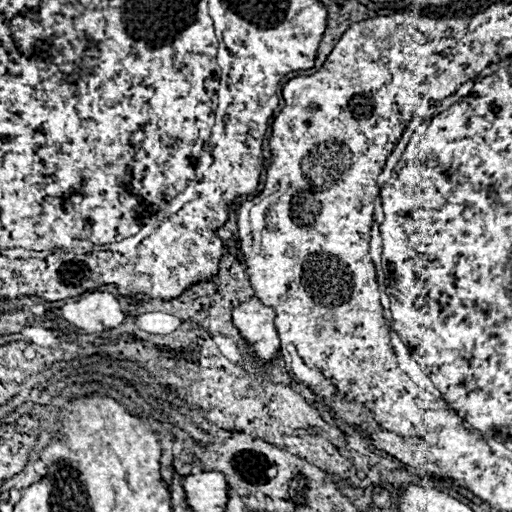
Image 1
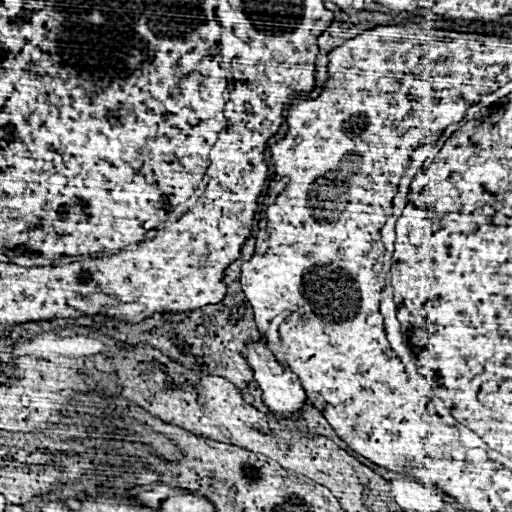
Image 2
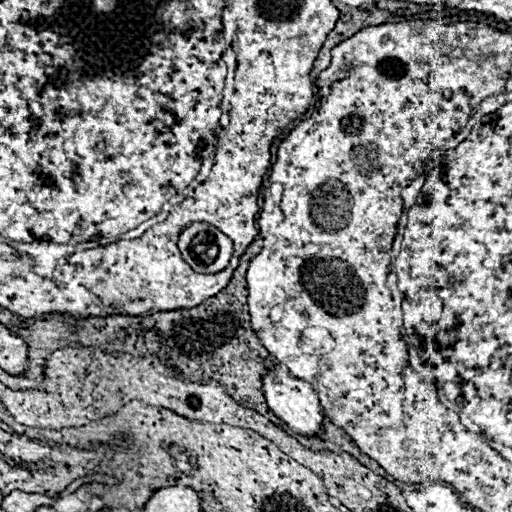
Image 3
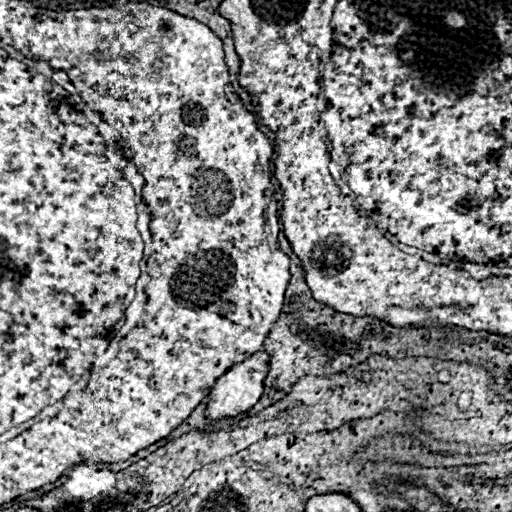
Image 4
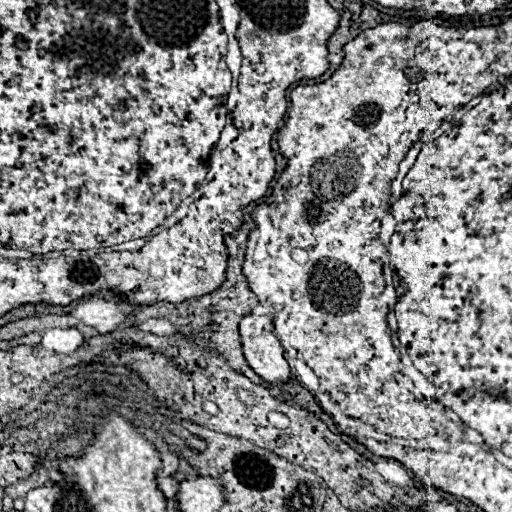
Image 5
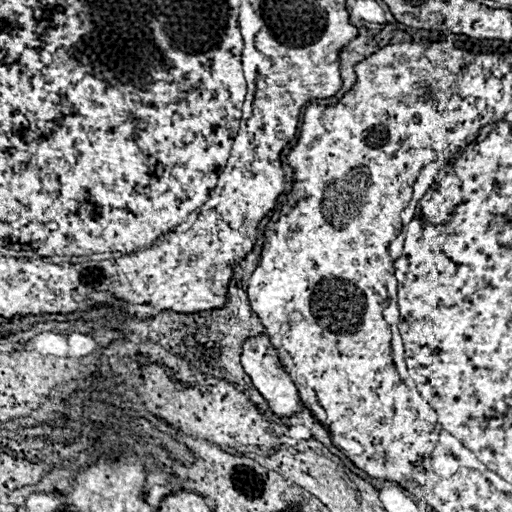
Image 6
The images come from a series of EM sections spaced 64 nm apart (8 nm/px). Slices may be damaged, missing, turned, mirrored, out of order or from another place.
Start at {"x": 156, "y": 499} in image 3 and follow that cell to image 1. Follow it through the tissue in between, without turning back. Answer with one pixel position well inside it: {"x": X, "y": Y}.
{"x": 207, "y": 492}

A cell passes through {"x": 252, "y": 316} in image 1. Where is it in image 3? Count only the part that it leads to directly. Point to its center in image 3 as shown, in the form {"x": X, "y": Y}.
{"x": 296, "y": 402}

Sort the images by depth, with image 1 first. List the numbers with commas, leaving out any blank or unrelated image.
1, 5, 6, 2, 4, 3

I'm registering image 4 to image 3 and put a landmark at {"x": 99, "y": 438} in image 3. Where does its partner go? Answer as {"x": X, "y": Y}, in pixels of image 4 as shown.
{"x": 418, "y": 455}

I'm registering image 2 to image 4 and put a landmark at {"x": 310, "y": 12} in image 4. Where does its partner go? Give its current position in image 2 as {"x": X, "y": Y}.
{"x": 240, "y": 20}

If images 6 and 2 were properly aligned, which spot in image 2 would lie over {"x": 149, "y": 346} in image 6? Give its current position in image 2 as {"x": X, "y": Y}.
{"x": 146, "y": 341}

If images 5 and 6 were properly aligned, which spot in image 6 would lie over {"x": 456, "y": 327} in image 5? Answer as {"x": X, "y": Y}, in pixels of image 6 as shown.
{"x": 459, "y": 348}

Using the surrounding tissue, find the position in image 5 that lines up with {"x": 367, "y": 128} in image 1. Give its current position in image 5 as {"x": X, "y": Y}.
{"x": 378, "y": 133}

